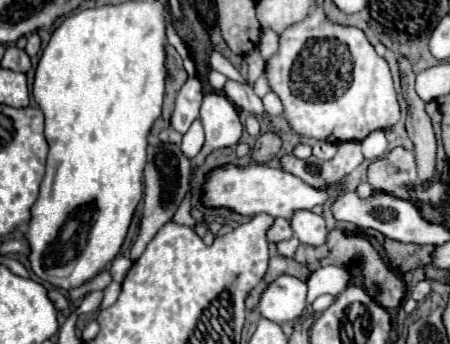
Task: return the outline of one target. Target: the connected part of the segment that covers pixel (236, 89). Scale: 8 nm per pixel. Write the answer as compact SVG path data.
M227 81L225 85L225 95L243 111L251 115L265 115L263 101L255 95L255 91L247 83L237 83L237 81Z

